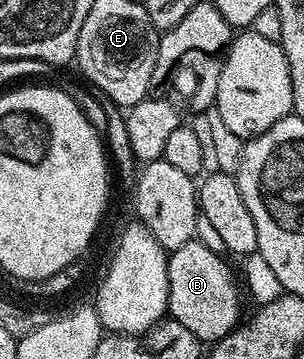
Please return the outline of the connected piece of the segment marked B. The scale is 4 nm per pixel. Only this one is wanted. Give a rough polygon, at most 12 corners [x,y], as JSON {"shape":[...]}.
{"shape":[[196,239],[168,256],[169,319],[203,342],[243,319],[225,255]]}

